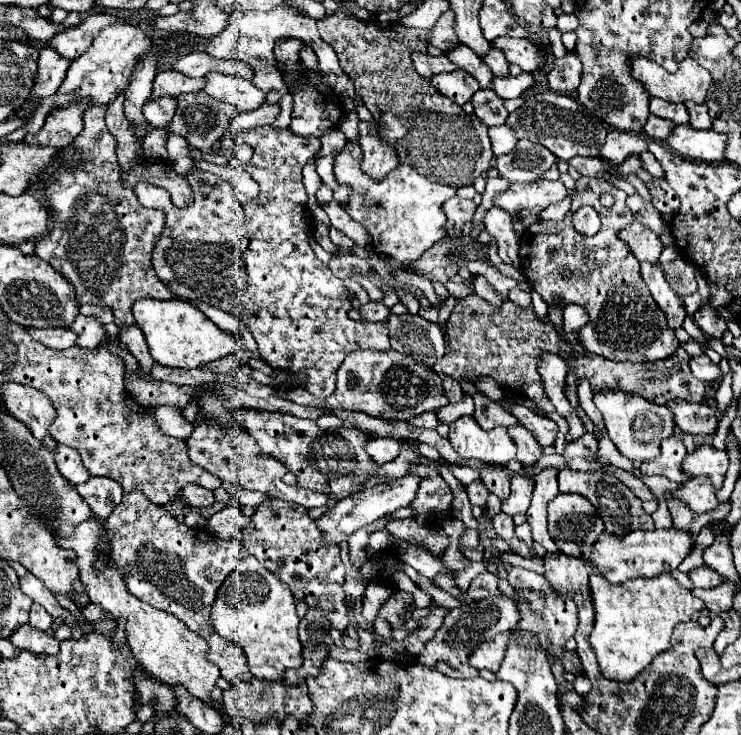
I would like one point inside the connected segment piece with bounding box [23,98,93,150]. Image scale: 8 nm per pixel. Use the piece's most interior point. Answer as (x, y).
(61, 127)

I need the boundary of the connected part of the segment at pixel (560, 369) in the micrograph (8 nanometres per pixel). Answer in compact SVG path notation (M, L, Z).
M541 352L537 356L537 370L541 374L541 382L543 382L545 396L555 406L555 412L561 414L567 420L567 424L569 424L569 436L573 440L581 438L585 434L585 426L577 418L575 410L569 406L569 402L567 402L567 398L563 394L565 392L567 364L563 362L561 356L557 356L553 352Z

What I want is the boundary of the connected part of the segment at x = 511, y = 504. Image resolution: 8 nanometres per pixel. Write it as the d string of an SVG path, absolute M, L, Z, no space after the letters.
M515 476L511 480L511 494L509 500L503 502L501 510L507 516L515 516L515 514L525 514L531 502L531 492L533 492L533 480L525 478L525 476Z

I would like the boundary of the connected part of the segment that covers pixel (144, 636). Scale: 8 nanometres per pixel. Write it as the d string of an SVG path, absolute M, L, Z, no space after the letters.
M91 516L89 520L81 522L75 530L75 534L71 538L55 538L57 544L61 544L63 548L71 548L77 554L77 566L79 566L79 574L81 574L81 582L87 590L87 596L91 602L101 604L103 610L107 610L113 616L123 616L127 620L127 632L129 632L129 646L139 662L139 666L143 670L147 670L149 674L153 674L157 680L165 682L165 684L183 684L187 686L187 690L197 696L199 700L203 700L205 704L213 706L213 698L211 692L215 688L215 682L219 678L219 670L217 666L213 666L207 660L207 652L209 652L209 644L205 646L205 640L197 634L193 634L181 620L177 620L175 616L157 610L141 600L137 600L135 596L131 596L123 584L123 576L119 570L113 568L103 568L101 572L97 572L91 564L97 558L97 550L99 550L99 536L101 536L101 526L97 524L97 520Z

